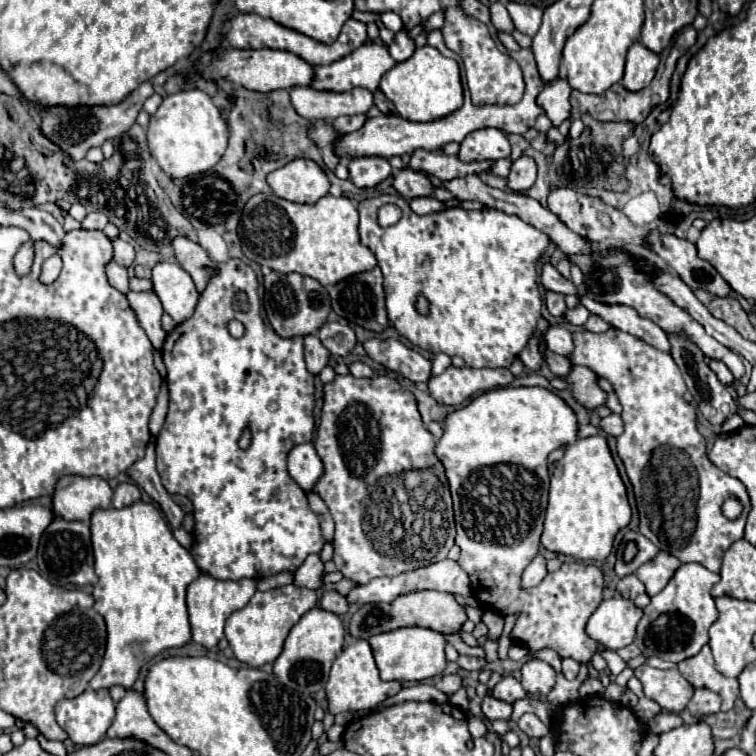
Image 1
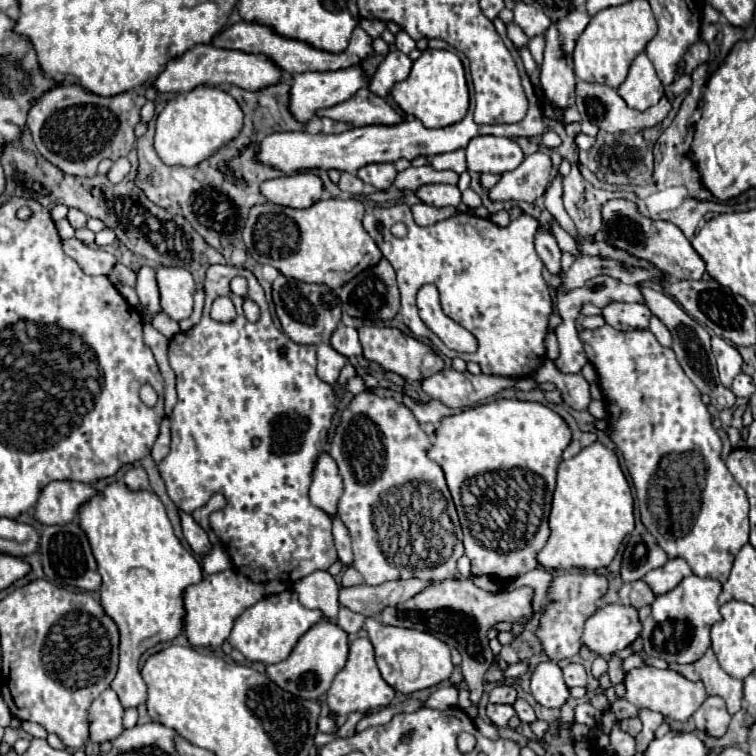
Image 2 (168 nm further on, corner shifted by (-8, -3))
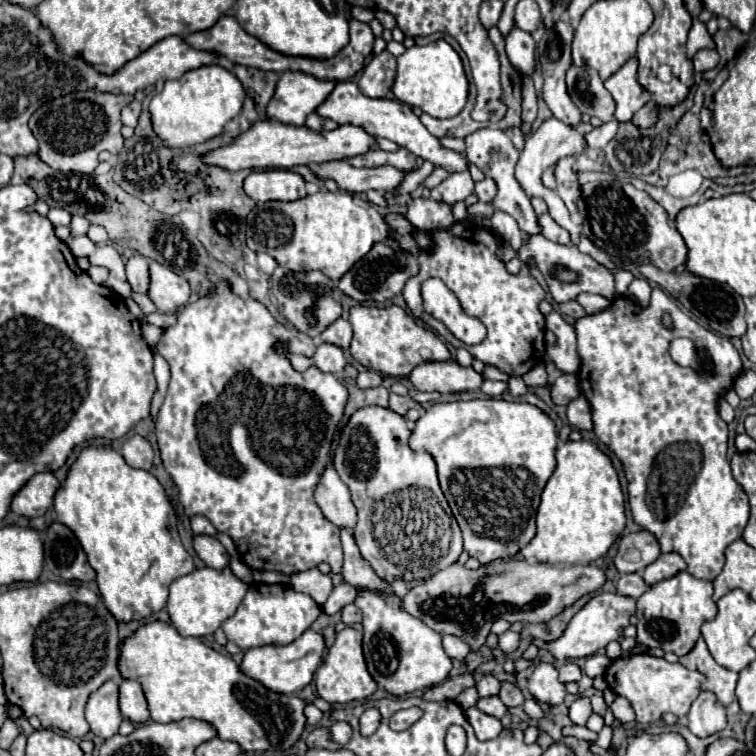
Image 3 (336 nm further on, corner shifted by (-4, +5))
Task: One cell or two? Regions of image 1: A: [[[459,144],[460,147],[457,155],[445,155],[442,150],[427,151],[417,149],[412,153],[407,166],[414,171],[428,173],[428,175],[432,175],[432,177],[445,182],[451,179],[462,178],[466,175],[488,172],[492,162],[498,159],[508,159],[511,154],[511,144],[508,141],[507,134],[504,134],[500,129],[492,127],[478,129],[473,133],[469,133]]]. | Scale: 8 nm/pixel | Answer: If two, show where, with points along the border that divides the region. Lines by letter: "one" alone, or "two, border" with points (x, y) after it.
A: two, border (457, 155), (464, 162), (485, 159), (491, 162)

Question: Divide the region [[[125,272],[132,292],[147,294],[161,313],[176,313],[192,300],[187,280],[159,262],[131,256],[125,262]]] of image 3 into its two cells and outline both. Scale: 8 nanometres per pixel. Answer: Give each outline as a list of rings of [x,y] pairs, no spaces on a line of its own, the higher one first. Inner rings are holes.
[[[131,256],[125,262],[126,279],[133,293],[147,294],[150,283],[149,259],[144,256]]]
[[[149,261],[147,296],[161,313],[176,313],[192,300],[187,280],[159,262]]]

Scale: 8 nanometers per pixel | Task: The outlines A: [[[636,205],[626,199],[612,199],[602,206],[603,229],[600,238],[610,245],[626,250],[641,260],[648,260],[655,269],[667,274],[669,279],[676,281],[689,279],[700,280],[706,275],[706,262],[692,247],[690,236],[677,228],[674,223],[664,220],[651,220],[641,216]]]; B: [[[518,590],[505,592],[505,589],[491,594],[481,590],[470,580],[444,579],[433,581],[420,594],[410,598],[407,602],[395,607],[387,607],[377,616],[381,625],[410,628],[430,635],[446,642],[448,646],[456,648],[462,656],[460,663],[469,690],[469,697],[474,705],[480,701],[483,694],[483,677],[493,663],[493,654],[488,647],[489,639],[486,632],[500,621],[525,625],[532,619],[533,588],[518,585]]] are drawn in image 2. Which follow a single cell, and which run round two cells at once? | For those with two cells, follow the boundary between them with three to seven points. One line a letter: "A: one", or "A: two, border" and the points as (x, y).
A: one
B: one

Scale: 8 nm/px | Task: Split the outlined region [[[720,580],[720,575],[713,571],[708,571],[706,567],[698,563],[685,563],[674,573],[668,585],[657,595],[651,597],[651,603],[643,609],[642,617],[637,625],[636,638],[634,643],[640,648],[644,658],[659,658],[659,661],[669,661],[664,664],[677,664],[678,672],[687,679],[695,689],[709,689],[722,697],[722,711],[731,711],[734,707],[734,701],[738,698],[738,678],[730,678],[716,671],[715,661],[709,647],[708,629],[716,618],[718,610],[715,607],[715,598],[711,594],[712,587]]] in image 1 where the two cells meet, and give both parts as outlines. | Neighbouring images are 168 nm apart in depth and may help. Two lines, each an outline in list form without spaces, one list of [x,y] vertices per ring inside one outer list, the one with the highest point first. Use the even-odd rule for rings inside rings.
[[[698,563],[680,565],[668,585],[660,593],[653,595],[651,603],[643,609],[633,642],[640,648],[644,658],[654,655],[660,662],[664,659],[669,661],[664,664],[673,665],[697,655],[708,644],[708,629],[719,615],[711,590],[719,580],[718,573],[708,571]]]
[[[709,645],[697,655],[679,661],[675,666],[695,689],[709,689],[722,697],[722,711],[731,711],[738,698],[738,678],[730,678],[716,671]]]

